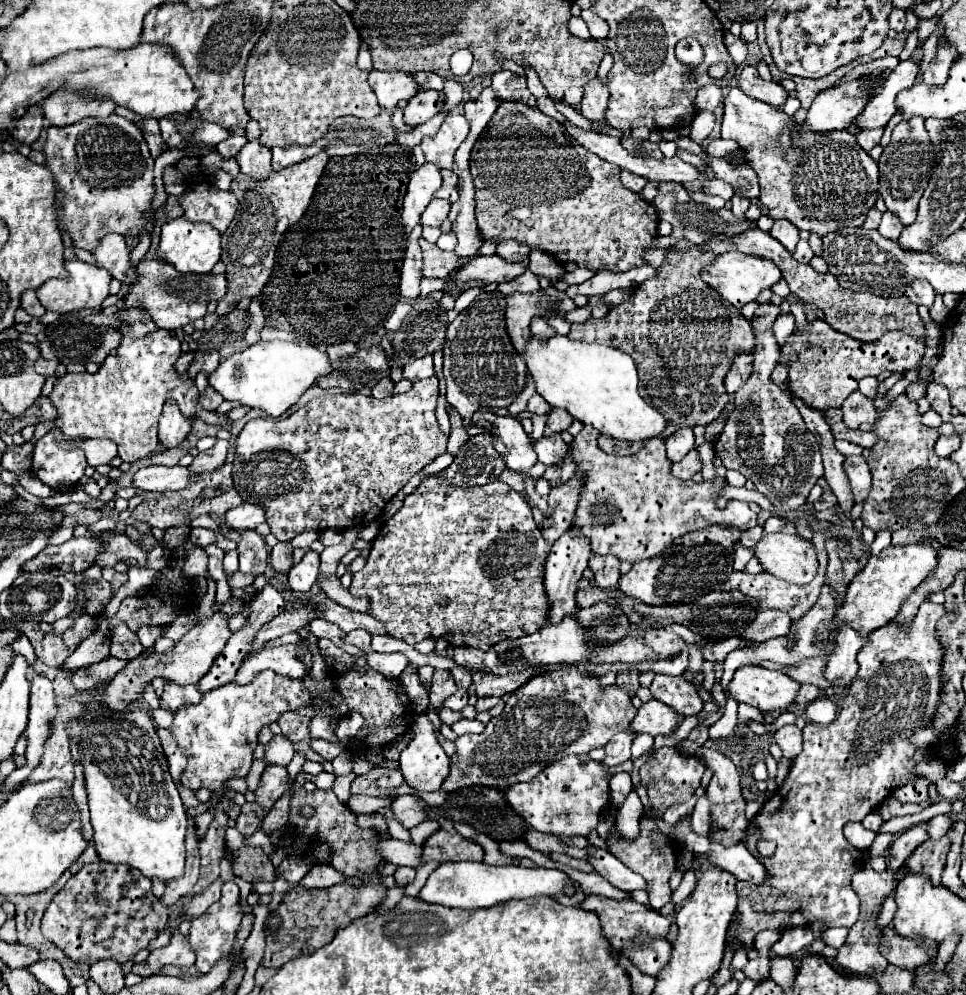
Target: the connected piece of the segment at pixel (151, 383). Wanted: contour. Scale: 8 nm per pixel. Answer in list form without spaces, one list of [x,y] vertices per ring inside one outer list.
[[[118,308],[116,316],[120,318],[122,326],[118,326],[116,330],[120,330],[124,342],[120,342],[120,346],[116,350],[112,350],[112,354],[108,354],[108,358],[100,364],[96,374],[64,374],[62,378],[56,378],[54,390],[50,394],[52,404],[58,410],[56,416],[56,428],[62,430],[66,436],[70,438],[108,438],[112,442],[116,442],[118,446],[118,456],[122,458],[122,462],[136,462],[142,460],[146,456],[150,456],[156,450],[156,426],[158,426],[158,418],[162,412],[162,406],[168,398],[174,398],[182,410],[182,414],[186,418],[200,418],[208,424],[216,424],[220,428],[230,430],[230,418],[222,416],[214,410],[206,410],[200,406],[198,402],[198,388],[194,386],[194,382],[188,378],[188,374],[178,374],[176,372],[176,360],[180,358],[180,340],[176,336],[172,336],[166,330],[160,330],[156,326],[156,322],[152,322],[152,318],[144,318],[144,314],[140,314],[138,310],[122,310]]]

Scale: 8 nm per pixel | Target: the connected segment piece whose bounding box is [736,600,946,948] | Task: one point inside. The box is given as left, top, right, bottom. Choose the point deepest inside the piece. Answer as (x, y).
(845, 769)

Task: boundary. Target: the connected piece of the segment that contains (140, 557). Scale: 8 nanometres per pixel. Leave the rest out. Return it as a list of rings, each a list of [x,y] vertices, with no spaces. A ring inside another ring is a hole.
[[[100,532],[96,536],[104,538],[104,542],[106,542],[104,550],[100,552],[100,558],[96,558],[98,566],[114,566],[120,560],[124,560],[128,566],[136,566],[136,564],[146,562],[146,554],[136,544],[132,544],[132,540],[126,534]]]

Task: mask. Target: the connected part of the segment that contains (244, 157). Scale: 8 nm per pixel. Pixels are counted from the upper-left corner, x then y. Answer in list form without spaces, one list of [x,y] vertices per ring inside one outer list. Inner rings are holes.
[[[258,140],[246,144],[236,154],[236,162],[240,166],[240,172],[246,174],[252,180],[264,180],[272,172],[272,166],[270,166],[270,150],[264,148]]]

